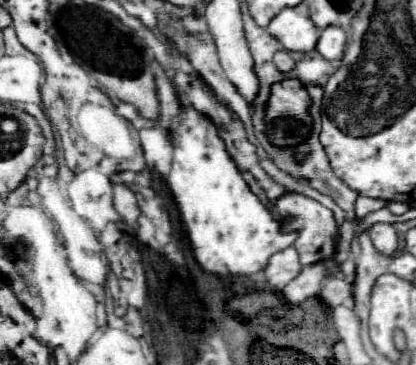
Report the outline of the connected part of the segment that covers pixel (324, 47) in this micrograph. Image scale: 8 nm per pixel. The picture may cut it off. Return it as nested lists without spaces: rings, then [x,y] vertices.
[[[327,26],[321,30],[319,42],[317,42],[317,52],[327,58],[327,60],[341,60],[343,58],[343,50],[347,44],[347,36],[341,28],[337,26]]]

